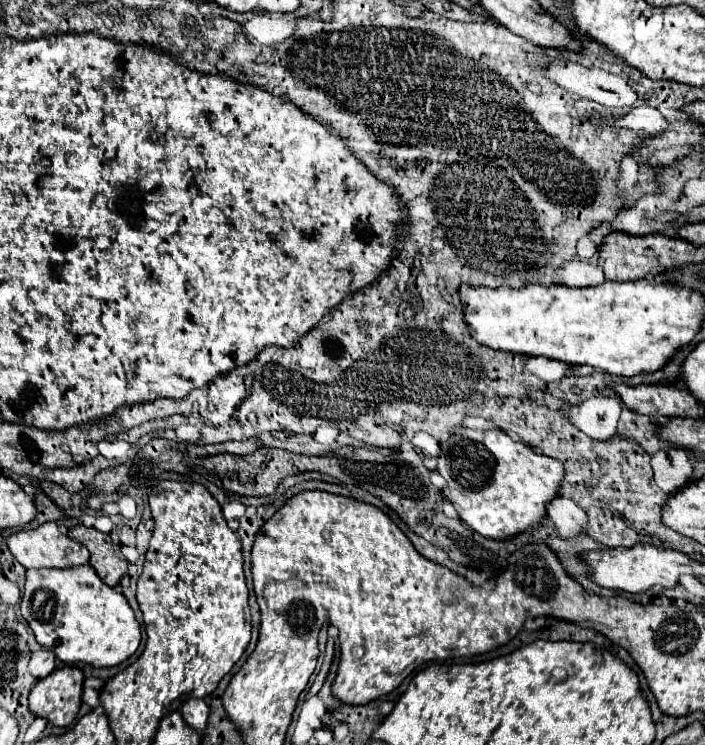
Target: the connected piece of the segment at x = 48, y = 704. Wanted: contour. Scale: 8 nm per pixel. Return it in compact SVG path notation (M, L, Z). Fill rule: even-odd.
M64 666L36 682L28 696L28 708L34 716L54 726L70 726L80 710L84 674L76 666Z

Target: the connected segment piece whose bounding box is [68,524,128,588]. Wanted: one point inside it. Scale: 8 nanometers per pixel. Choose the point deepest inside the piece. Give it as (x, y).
(105, 557)

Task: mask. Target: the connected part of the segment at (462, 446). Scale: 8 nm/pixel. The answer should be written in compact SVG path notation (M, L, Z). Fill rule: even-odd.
M458 428L440 438L440 454L436 470L446 480L442 496L456 508L460 520L468 524L474 532L494 540L510 538L514 534L530 530L534 522L542 522L546 518L546 502L556 496L564 476L562 464L558 460L536 454L530 446L510 438L506 432L470 430L470 428Z

